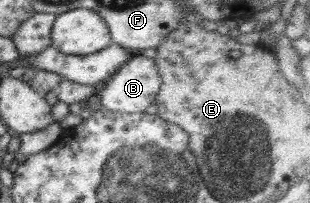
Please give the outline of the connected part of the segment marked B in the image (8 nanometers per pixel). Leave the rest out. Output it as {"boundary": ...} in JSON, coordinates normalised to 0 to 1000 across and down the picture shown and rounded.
{"boundary":[[[442,256],[348,399],[316,424],[313,463],[326,522],[345,542],[397,562],[468,552],[487,512],[500,512],[519,409],[503,305]]]}

